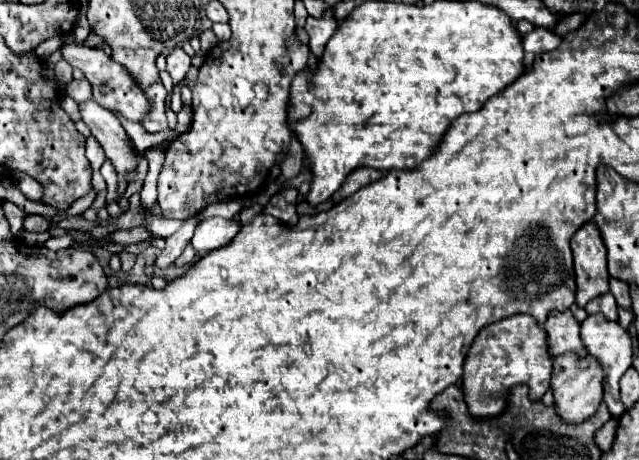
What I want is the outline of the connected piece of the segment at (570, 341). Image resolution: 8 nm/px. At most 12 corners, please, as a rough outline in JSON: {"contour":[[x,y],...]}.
{"contour":[[551,310],[543,328],[553,358],[587,354],[579,322],[569,310]]}

